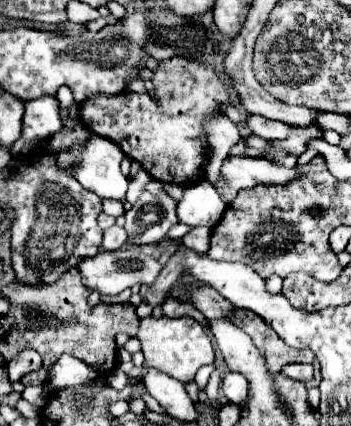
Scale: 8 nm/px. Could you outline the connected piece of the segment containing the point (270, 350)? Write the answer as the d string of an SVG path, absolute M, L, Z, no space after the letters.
M233 309L231 321L235 321L235 325L241 327L253 339L255 347L267 361L269 371L273 373L281 373L281 369L289 363L313 363L315 359L315 355L307 349L301 351L283 345L283 341L279 341L279 335L267 323L263 323L261 317L257 317L247 309Z

